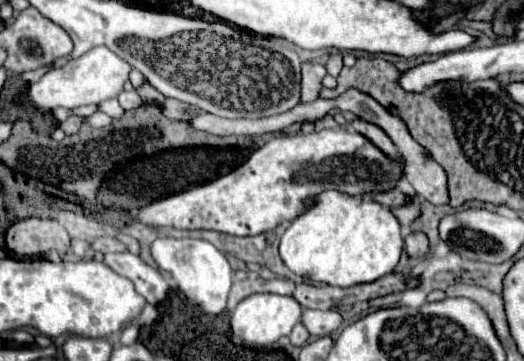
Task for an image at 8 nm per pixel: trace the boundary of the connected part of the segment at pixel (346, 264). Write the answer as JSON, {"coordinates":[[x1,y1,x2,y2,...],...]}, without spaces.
{"coordinates":[[325,190,323,194,315,196,311,200,311,206,301,216,297,216,285,230,279,244,279,254,291,272,303,278,311,278,315,282,325,282,329,286,341,286,341,288,379,280,397,266,401,252,403,252,401,226,389,208,373,200,345,196,343,192,337,190]]}

